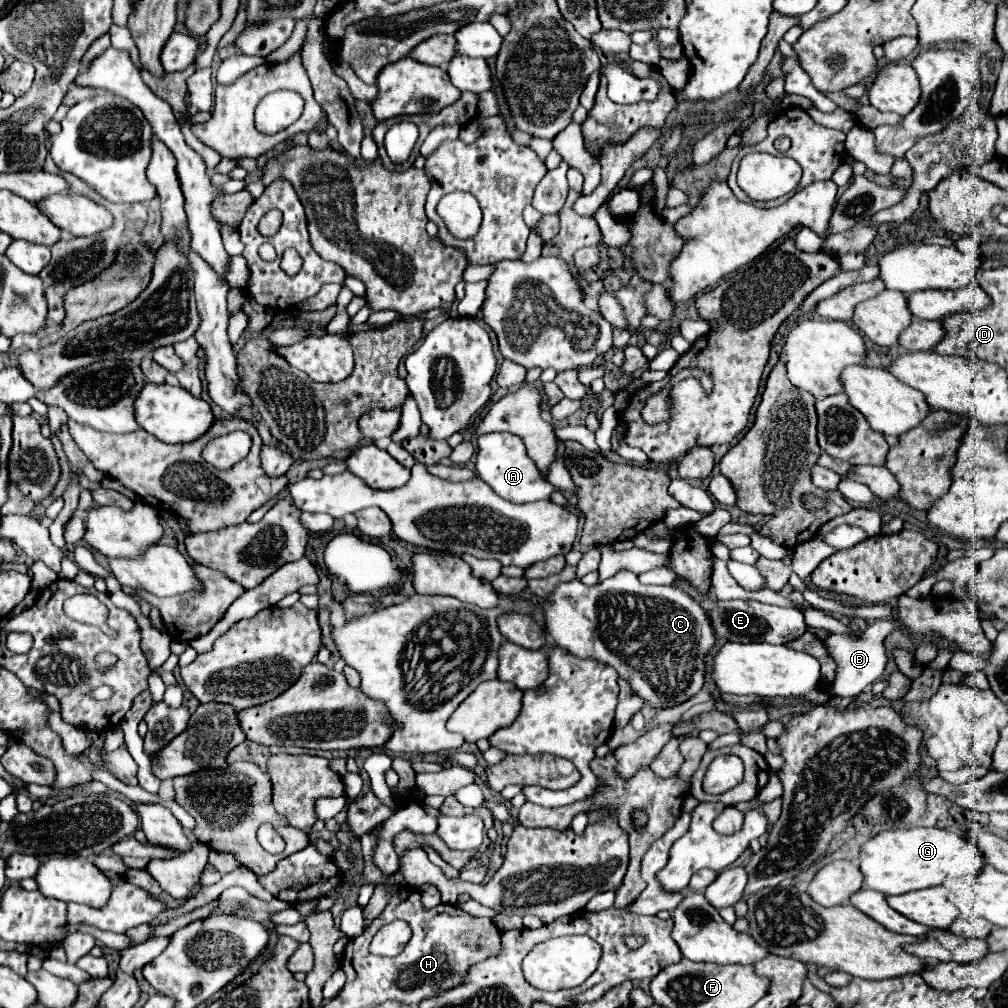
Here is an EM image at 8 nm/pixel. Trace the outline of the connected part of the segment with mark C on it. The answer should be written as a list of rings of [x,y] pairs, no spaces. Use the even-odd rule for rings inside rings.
[[[619,570],[591,588],[577,580],[559,584],[543,612],[557,646],[577,658],[613,666],[655,710],[683,704],[703,688],[705,656],[717,638],[705,608],[681,588],[641,584],[637,574]]]

